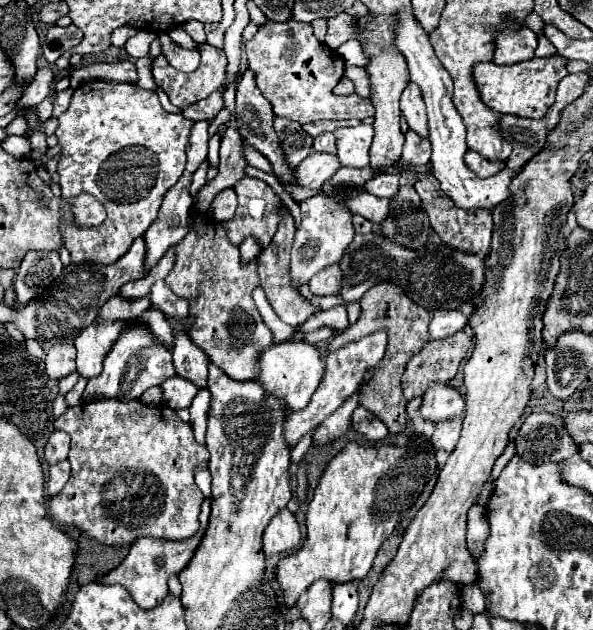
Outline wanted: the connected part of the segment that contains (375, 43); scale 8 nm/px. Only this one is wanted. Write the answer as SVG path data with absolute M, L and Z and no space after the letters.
M374 19L374 23L366 25L364 33L364 51L370 57L370 63L366 67L370 81L372 81L372 95L370 101L376 109L376 121L374 121L374 143L370 147L370 167L378 173L384 173L386 167L394 167L402 155L402 145L404 145L404 133L400 131L400 109L398 109L398 99L404 87L408 85L408 67L406 59L396 51L392 43L392 29L384 19Z

